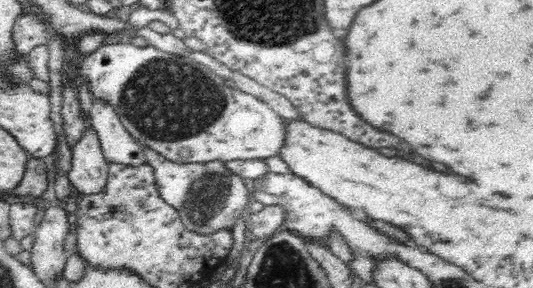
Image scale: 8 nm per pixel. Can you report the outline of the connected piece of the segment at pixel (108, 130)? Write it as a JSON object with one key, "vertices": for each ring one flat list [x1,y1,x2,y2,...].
{"vertices":[[95,98,90,108,89,121,98,132,100,143,107,162,120,162,136,166,146,162,144,150,126,126,121,122,118,112,108,100]]}

